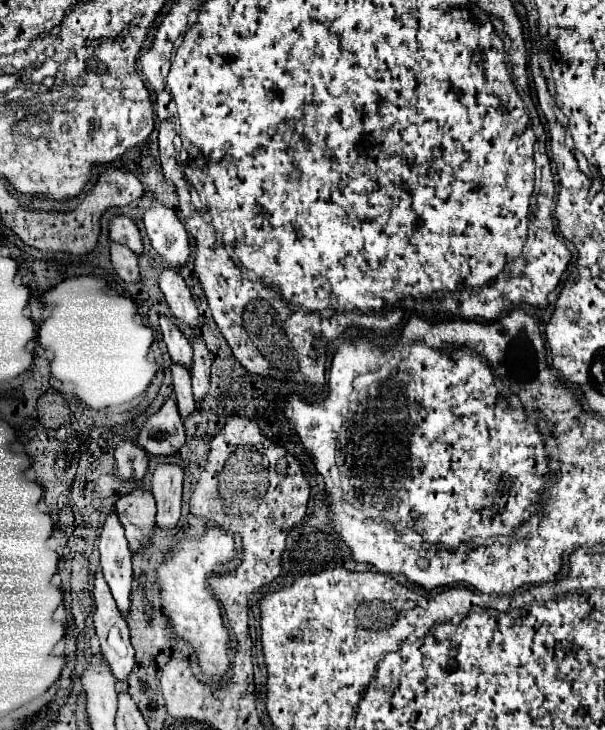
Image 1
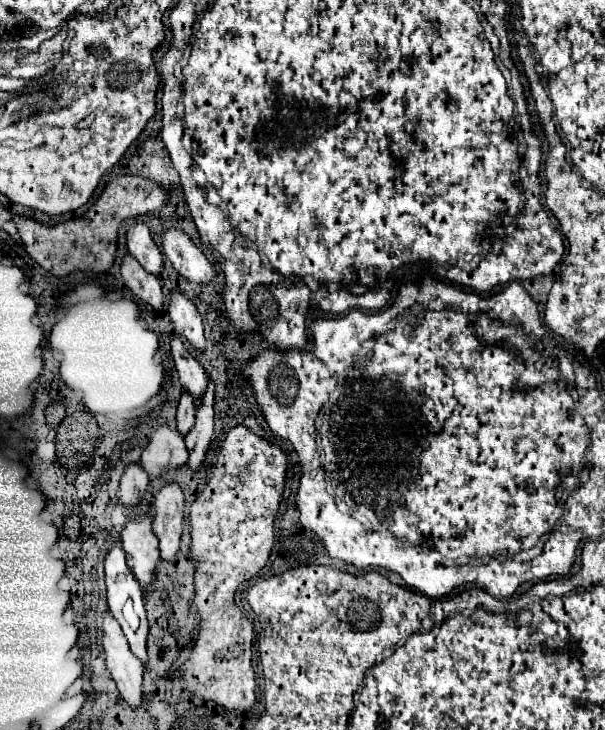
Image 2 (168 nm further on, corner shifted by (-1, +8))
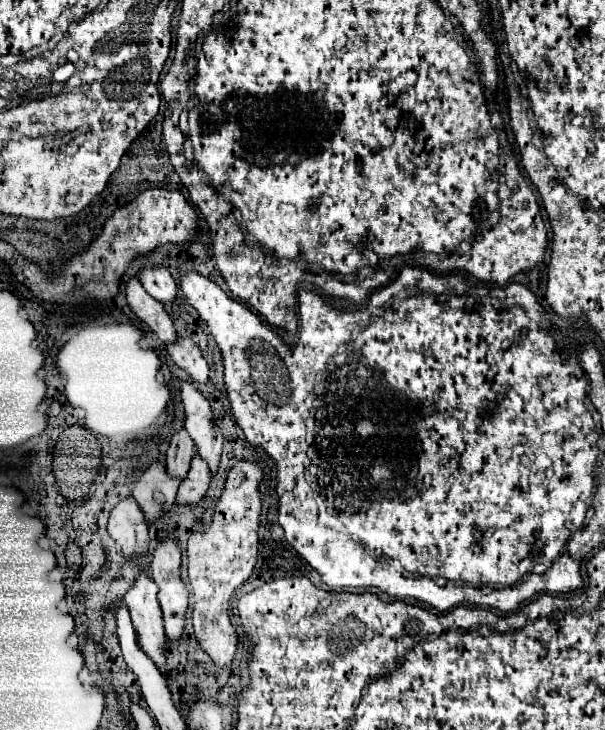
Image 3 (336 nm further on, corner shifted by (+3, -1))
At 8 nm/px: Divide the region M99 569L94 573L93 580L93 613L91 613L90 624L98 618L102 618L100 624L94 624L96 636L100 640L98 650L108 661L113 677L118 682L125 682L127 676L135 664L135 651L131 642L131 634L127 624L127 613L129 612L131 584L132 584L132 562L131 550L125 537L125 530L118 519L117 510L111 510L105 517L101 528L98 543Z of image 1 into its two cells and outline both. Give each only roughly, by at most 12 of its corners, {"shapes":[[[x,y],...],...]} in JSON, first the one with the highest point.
{"shapes":[[[117,510],[105,517],[99,569],[127,617],[131,550]],[[94,573],[92,622],[113,677],[135,664],[127,617],[101,573]]]}

